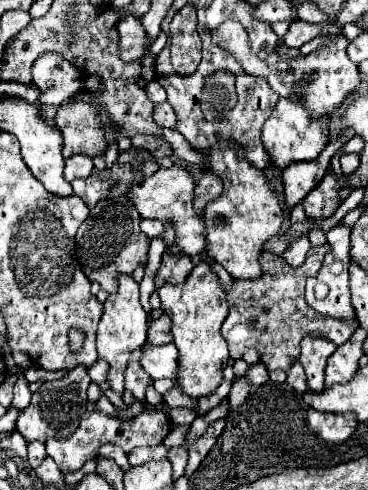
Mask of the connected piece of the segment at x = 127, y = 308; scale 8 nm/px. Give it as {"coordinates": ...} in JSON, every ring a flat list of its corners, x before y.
{"coordinates":[[119,274,119,290,117,294,111,294,103,304,103,316,99,320,97,328,97,352,99,358,107,360,111,364,109,370,109,384,117,394,123,394,123,372,127,368,129,356,135,348,141,348,147,340,147,312,143,310,139,302,139,284,129,274]]}

